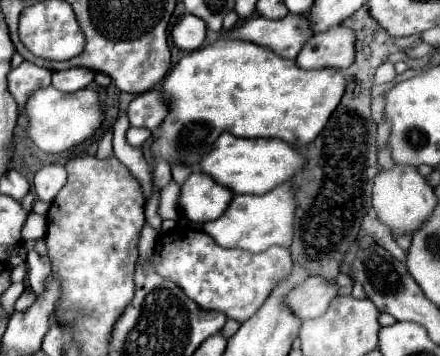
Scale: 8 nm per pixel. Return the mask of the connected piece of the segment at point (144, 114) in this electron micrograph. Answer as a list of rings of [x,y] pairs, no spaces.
[[[157,89],[147,91],[137,95],[127,109],[129,121],[133,127],[145,127],[145,129],[159,129],[161,123],[167,117],[167,99],[163,99],[163,93],[159,93]]]

